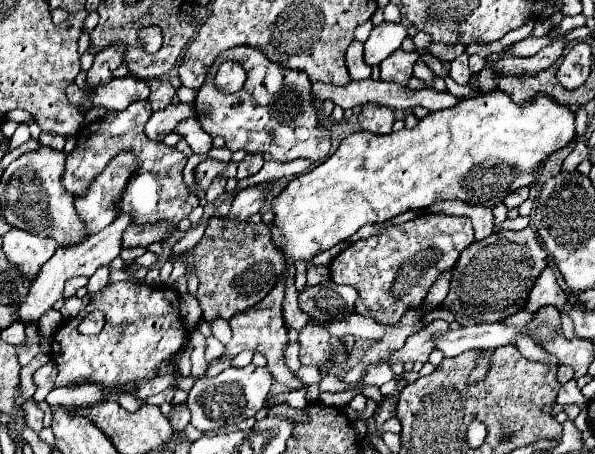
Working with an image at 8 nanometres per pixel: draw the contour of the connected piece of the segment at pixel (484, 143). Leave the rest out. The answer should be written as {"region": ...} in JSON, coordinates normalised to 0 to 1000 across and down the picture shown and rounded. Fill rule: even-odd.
{"region":[[[829,198],[829,203],[815,203],[815,207],[805,207],[802,216],[785,216],[785,220],[775,220],[775,229],[755,238],[755,242],[738,242],[738,247],[724,247],[721,256],[714,256],[711,264],[701,269],[697,282],[677,282],[671,291],[657,291],[657,295],[627,295],[627,291],[597,291],[597,295],[587,295],[573,308],[570,326],[563,330],[560,344],[553,344],[546,357],[539,357],[533,370],[526,370],[523,379],[516,383],[506,383],[499,392],[492,392],[482,414],[459,441],[459,463],[462,463],[462,502],[459,502],[459,529],[462,537],[476,551],[479,564],[486,564],[492,577],[499,573],[523,573],[529,559],[543,555],[543,551],[553,551],[556,542],[576,533],[576,529],[587,529],[607,498],[613,493],[630,493],[630,489],[647,489],[674,467],[684,467],[684,463],[714,463],[721,458],[724,449],[731,445],[741,445],[741,441],[778,441],[792,454],[815,454],[815,458],[832,458],[835,449],[845,445],[845,436],[855,427],[855,423],[866,423],[869,414],[879,414],[879,410],[896,410],[899,396],[903,396],[903,383],[906,383],[906,370],[909,361],[936,330],[950,326],[960,308],[966,304],[966,251],[956,233],[943,233],[936,220],[929,220],[926,211],[916,211],[916,207],[906,207],[899,216],[892,216],[889,225],[882,229],[869,229],[859,220],[859,211],[845,198]]]}

